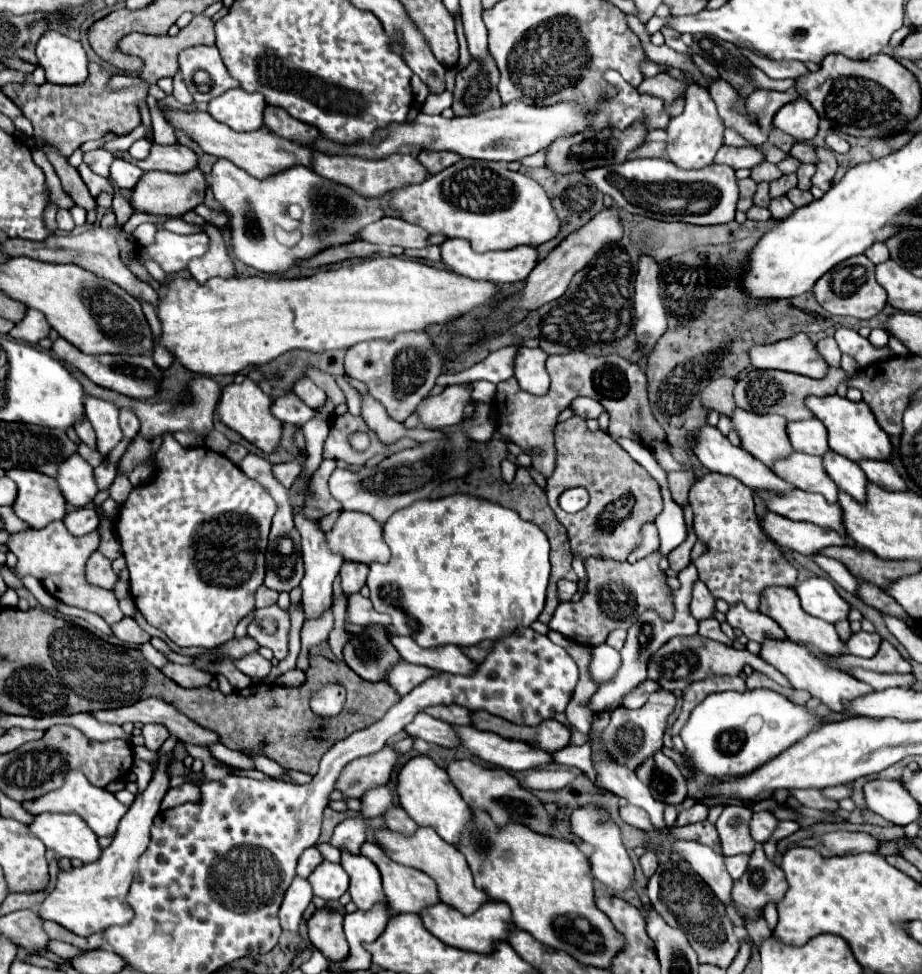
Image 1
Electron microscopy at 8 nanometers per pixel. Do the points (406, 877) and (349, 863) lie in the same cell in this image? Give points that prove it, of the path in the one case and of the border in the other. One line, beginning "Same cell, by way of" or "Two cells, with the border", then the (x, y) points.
Two cells, with the border (359, 853), (372, 860), (378, 867), (385, 897), (388, 899), (388, 904), (397, 913)

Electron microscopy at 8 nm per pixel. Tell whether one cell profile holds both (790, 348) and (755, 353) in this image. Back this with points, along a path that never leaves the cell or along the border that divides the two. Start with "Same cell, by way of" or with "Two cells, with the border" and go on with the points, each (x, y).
Same cell, by way of (772, 356)

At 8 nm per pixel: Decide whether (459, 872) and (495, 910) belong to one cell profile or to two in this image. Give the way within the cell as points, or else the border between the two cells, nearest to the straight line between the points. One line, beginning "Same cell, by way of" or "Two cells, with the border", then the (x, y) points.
Two cells, with the border (441, 901), (445, 902), (448, 906), (452, 906), (452, 908), (456, 908), (462, 914), (470, 915), (478, 911), (478, 908), (487, 898)

